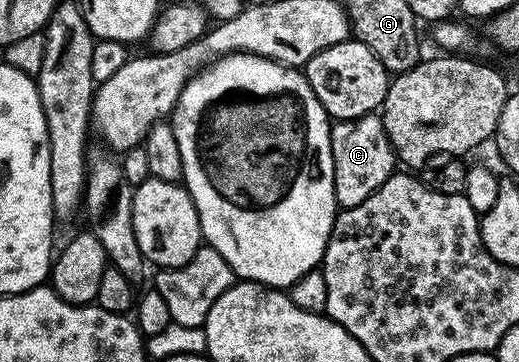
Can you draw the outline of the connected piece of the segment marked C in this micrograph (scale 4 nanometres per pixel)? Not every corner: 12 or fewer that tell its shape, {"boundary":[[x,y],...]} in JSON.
{"boundary":[[380,114],[331,127],[335,197],[354,207],[399,160]]}

